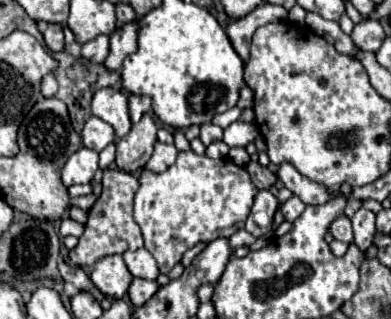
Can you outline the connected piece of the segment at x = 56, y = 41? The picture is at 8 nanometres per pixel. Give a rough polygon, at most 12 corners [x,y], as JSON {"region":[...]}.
{"region":[[48,24],[46,46],[52,52],[64,50],[60,24]]}

